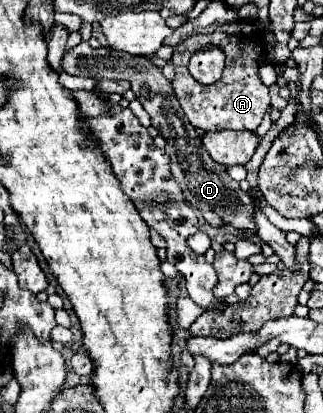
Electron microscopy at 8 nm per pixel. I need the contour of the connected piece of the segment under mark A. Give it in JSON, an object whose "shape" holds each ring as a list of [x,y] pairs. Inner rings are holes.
{"shape":[[[232,21],[230,25],[224,25],[220,31],[210,33],[210,35],[198,35],[198,37],[186,37],[180,45],[174,47],[172,63],[176,67],[176,77],[172,81],[174,93],[178,97],[178,103],[188,117],[188,121],[202,131],[224,131],[224,129],[248,129],[256,131],[260,125],[264,113],[270,107],[270,95],[268,87],[260,81],[258,67],[262,63],[262,45],[236,45],[238,41],[244,41],[244,37],[250,33],[248,27],[240,27],[240,21]],[[204,43],[214,43],[224,49],[226,53],[226,67],[214,85],[200,85],[198,81],[192,79],[188,73],[188,59],[196,49],[206,47]]]}

